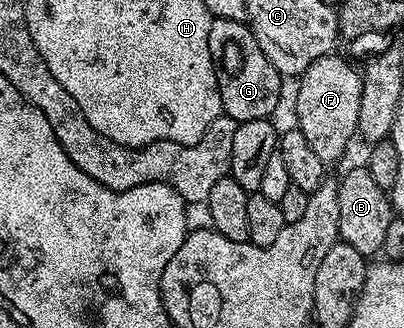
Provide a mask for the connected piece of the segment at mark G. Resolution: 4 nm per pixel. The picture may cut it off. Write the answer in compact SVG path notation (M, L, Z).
M213 18L210 25L210 53L216 66L220 100L224 106L223 114L237 123L275 116L276 106L280 103L282 76L274 69L274 65L270 65L266 53L262 53L247 22Z

